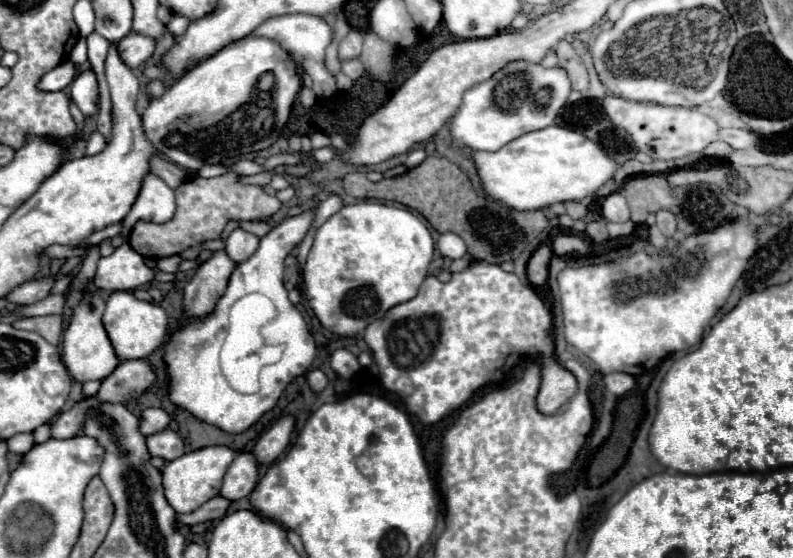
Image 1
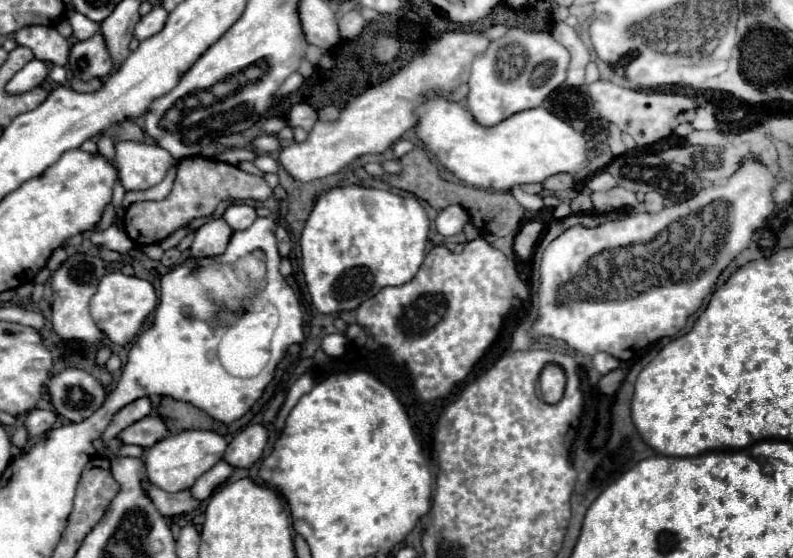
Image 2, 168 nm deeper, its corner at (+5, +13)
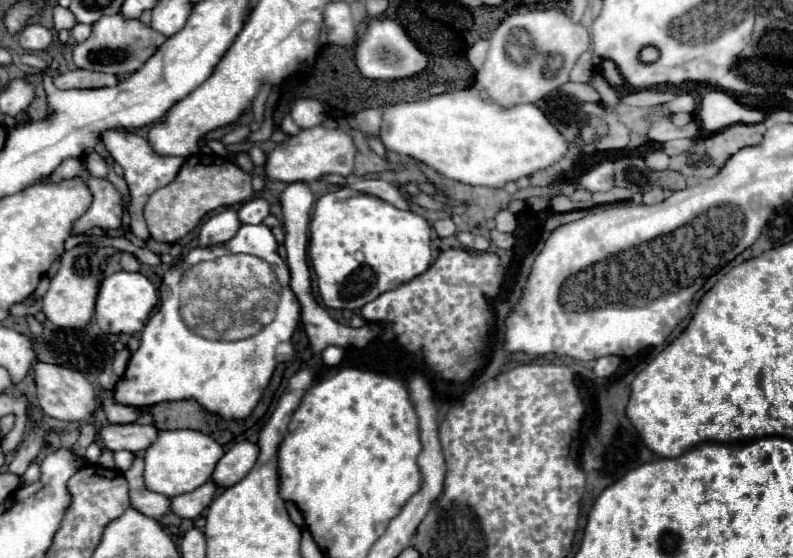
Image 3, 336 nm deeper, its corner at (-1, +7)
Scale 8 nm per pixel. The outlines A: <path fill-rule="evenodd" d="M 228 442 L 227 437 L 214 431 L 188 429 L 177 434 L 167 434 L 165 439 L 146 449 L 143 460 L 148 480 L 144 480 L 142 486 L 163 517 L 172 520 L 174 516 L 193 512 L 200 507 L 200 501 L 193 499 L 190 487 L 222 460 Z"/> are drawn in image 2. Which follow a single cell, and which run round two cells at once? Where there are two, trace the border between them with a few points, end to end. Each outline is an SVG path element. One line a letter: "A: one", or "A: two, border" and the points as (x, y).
A: two, border (148, 481), (168, 492), (177, 492), (183, 489), (189, 490)

